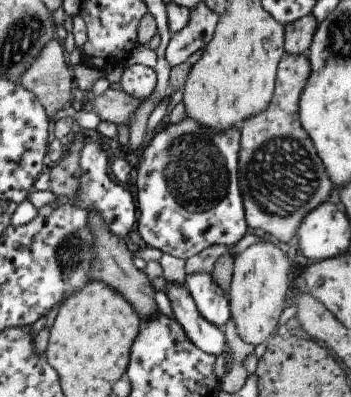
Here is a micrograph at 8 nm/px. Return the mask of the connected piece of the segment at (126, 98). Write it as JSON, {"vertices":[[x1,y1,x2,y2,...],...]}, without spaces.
{"vertices":[[107,88,103,93,93,96,91,111,99,117,100,121,111,122,116,126,126,125,129,115,142,101,133,99,121,89]]}

